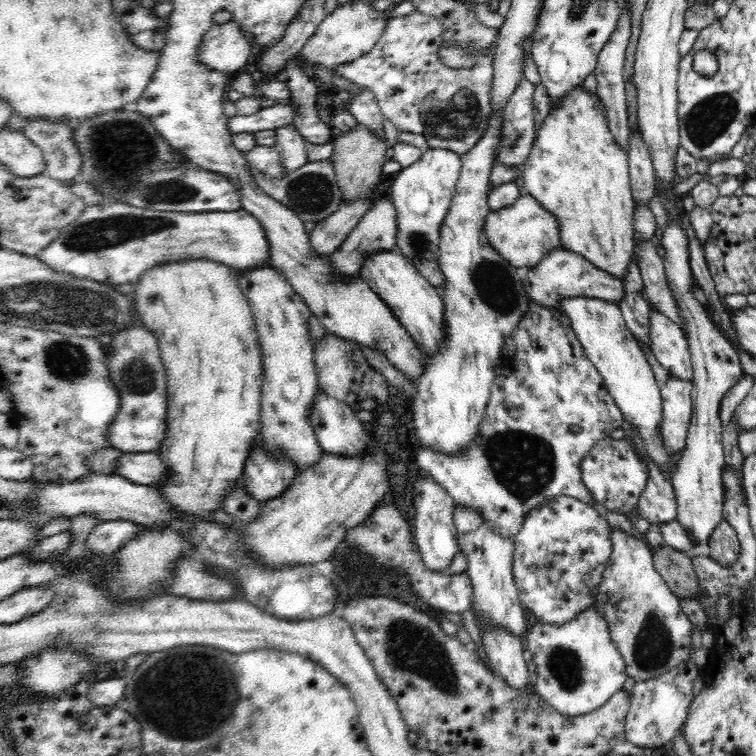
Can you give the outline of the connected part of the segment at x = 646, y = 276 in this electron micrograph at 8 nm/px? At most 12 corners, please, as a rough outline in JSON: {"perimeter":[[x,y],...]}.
{"perimeter":[[651,242],[638,261],[647,301],[673,320],[688,339],[664,261]]}

